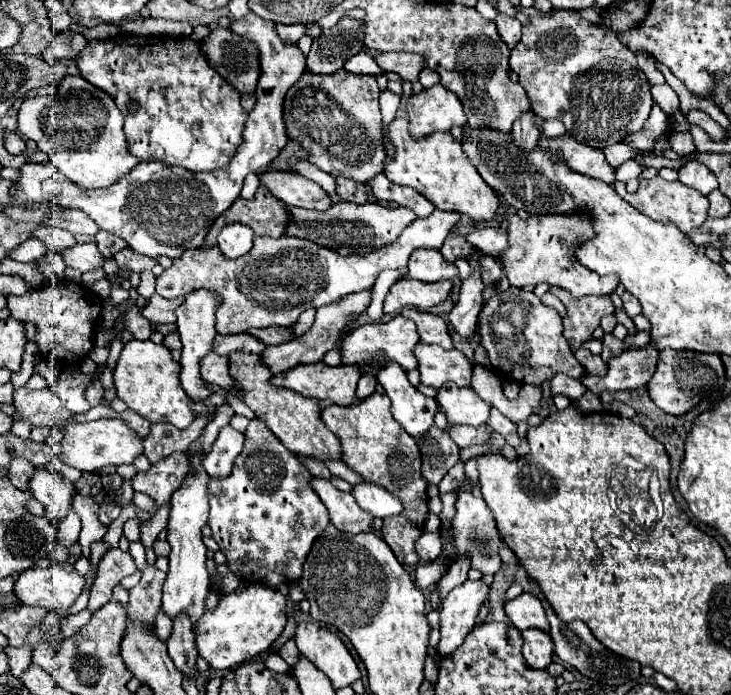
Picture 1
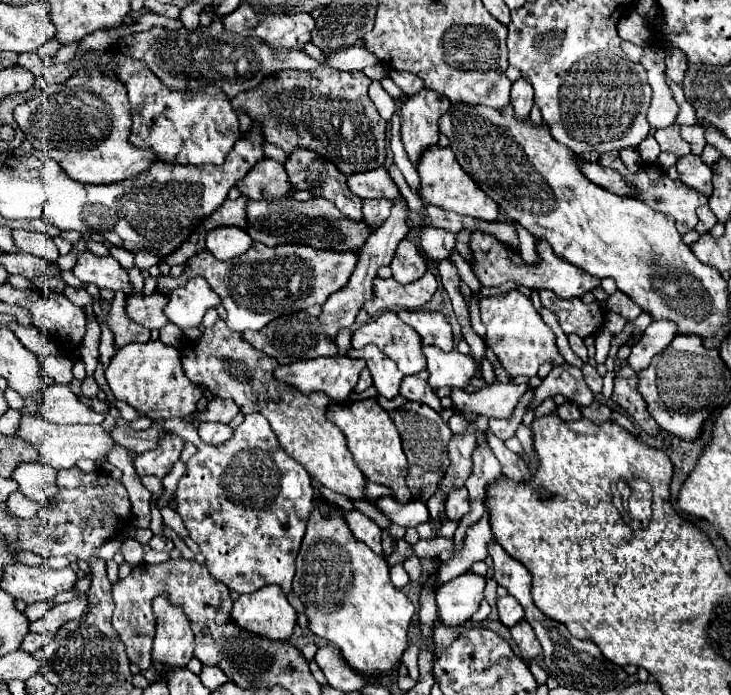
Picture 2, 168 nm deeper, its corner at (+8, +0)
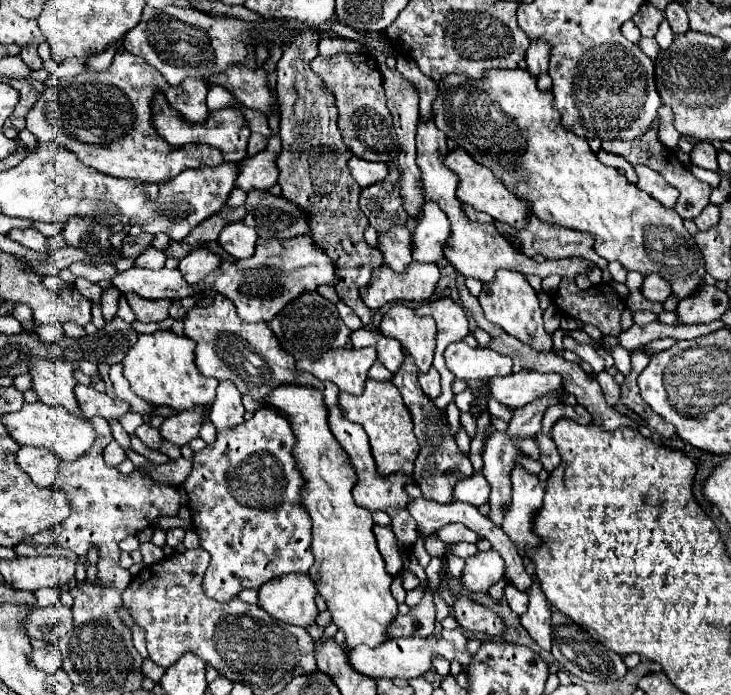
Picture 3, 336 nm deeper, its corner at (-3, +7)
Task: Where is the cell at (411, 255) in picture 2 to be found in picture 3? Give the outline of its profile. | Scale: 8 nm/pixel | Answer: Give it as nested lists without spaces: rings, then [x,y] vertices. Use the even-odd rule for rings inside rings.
[[[395,226],[377,236],[377,248],[383,254],[385,266],[403,272],[411,262],[411,232],[405,226]]]

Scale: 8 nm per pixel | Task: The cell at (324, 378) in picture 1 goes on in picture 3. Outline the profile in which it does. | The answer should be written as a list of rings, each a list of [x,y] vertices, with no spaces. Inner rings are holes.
[[[373,346],[369,348],[349,348],[349,350],[331,350],[319,360],[299,360],[297,368],[311,372],[319,380],[329,380],[337,384],[341,392],[359,394],[367,380],[367,372],[377,360]]]

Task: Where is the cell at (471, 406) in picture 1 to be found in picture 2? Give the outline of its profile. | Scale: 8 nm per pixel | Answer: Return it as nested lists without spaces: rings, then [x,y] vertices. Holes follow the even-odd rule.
[[[514,383],[486,385],[484,389],[474,393],[452,387],[450,399],[452,399],[452,409],[460,415],[474,413],[474,415],[484,415],[488,419],[508,419],[518,399],[526,391],[528,385],[514,385]]]

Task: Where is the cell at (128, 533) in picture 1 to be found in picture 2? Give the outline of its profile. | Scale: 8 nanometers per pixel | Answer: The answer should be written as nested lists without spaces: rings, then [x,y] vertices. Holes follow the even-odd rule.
[[[126,539],[126,541],[122,543],[122,555],[124,555],[124,559],[126,559],[130,565],[144,563],[142,545],[140,545],[136,539]]]

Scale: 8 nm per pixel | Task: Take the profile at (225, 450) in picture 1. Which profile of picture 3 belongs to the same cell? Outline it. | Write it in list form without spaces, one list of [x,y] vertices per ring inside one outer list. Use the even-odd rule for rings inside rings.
[[[229,380],[219,382],[217,386],[217,398],[211,404],[211,422],[215,424],[217,430],[225,430],[225,428],[233,428],[237,424],[243,422],[243,404],[241,404],[241,394],[235,388],[235,384],[231,384]]]

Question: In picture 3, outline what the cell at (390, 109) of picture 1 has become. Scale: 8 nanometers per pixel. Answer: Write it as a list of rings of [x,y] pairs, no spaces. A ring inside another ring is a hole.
[[[427,202],[423,206],[423,218],[411,236],[411,256],[417,262],[439,262],[443,260],[443,244],[449,238],[451,226],[445,212]]]

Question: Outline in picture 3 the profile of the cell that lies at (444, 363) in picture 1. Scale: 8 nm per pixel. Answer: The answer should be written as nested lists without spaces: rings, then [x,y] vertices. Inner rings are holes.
[[[465,342],[449,344],[445,350],[447,368],[463,380],[489,380],[511,374],[513,362],[489,348],[471,348]]]

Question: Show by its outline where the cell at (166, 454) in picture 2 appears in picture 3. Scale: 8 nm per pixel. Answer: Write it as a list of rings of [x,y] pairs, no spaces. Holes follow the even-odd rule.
[[[199,404],[199,408],[193,408],[187,412],[173,412],[169,418],[165,418],[163,426],[159,428],[163,438],[177,446],[191,442],[193,438],[199,436],[201,424],[205,420],[205,410],[207,406]]]

